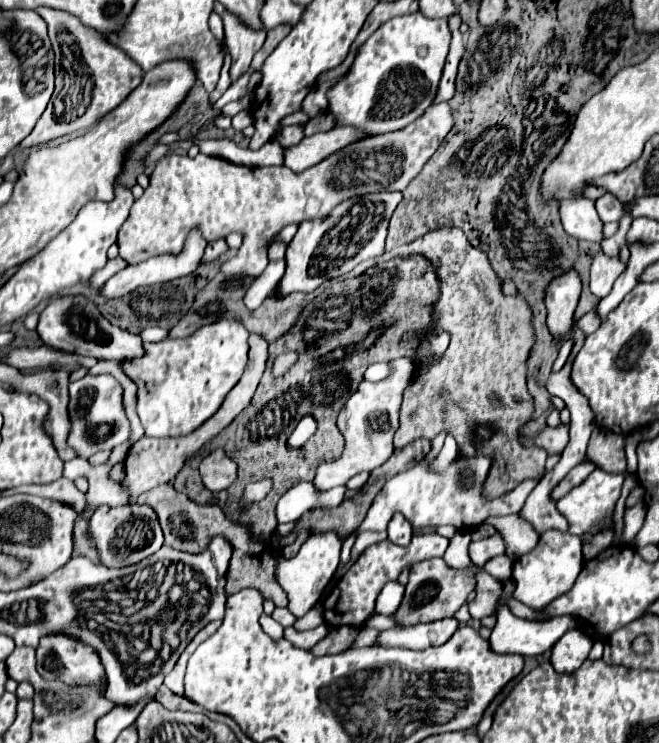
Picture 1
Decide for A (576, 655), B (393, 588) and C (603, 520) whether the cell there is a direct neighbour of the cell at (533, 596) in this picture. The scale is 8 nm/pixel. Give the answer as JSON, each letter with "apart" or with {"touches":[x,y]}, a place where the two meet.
{"A":"apart","B":"apart","C":{"touches":[573,534]}}

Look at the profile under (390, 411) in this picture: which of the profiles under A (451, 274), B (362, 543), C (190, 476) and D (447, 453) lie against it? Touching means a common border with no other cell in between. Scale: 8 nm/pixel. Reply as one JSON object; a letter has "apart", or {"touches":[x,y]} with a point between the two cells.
{"A":{"touches":[400,409]},"B":"apart","C":{"touches":[339,431]},"D":"apart"}

